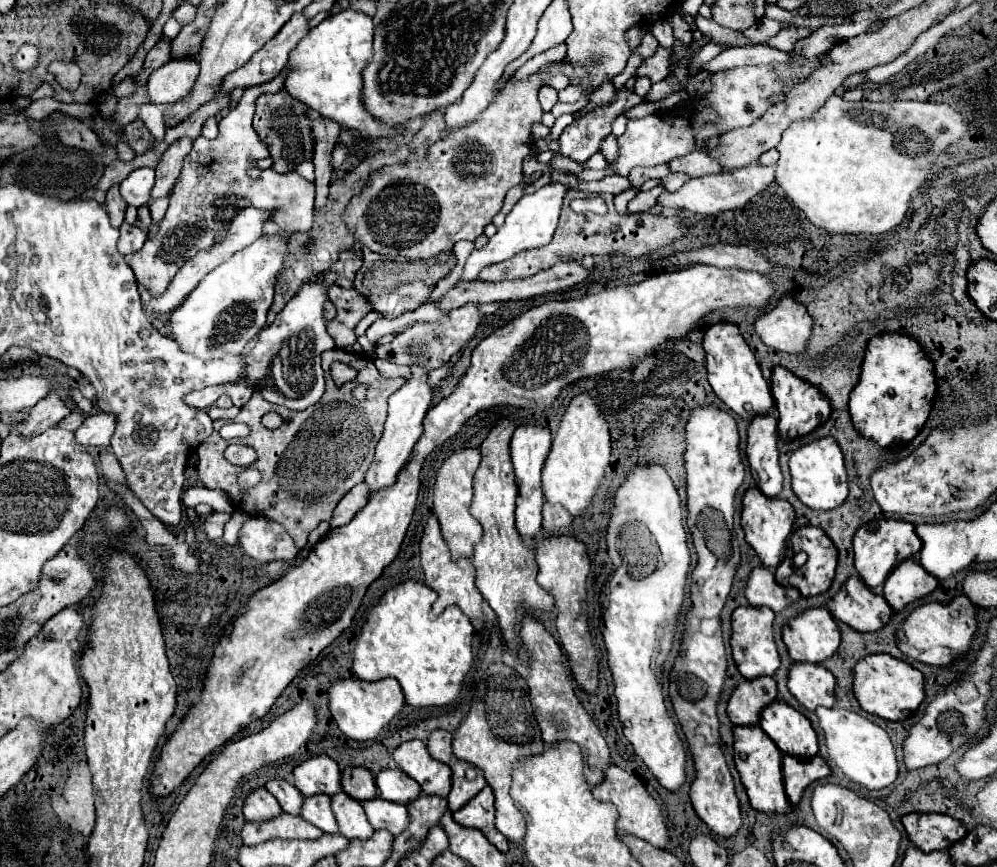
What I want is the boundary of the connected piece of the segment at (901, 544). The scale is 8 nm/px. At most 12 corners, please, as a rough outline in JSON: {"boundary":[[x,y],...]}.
{"boundary":[[878,519],[854,535],[854,565],[870,589],[922,547],[914,525]]}

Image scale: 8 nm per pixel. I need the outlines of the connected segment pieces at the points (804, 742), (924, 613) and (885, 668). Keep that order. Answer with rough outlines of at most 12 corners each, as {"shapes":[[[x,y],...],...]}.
{"shapes":[[[784,701],[766,705],[758,725],[782,753],[812,757],[810,721]],[[966,595],[924,603],[896,631],[906,657],[950,665],[976,631]],[[886,653],[854,665],[852,691],[866,713],[910,717],[924,677]]]}

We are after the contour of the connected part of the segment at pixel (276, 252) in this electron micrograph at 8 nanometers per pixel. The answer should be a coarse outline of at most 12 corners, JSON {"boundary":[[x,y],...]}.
{"boundary":[[260,237],[174,313],[184,353],[244,353],[266,325],[288,243]]}

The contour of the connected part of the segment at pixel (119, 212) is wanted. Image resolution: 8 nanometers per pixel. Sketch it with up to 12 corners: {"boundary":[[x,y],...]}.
{"boundary":[[118,187],[106,195],[104,209],[110,225],[120,229],[124,223],[126,203],[122,201]]}

